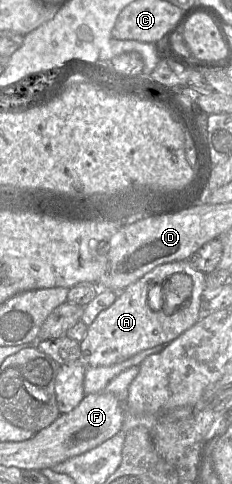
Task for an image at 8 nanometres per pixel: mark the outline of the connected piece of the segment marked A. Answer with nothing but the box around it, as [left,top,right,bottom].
[80,260,206,367]

